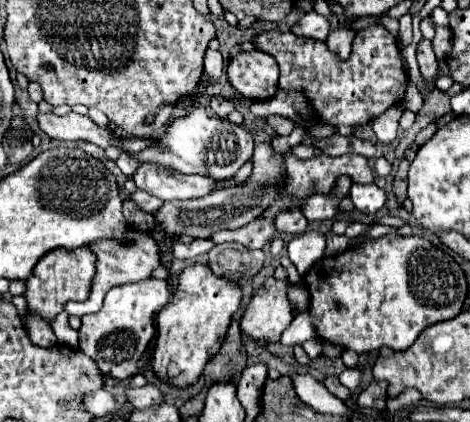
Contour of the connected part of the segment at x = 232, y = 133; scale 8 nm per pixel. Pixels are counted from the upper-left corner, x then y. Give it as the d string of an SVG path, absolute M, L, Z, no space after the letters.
M194 108L186 118L174 120L168 126L166 134L158 138L156 146L150 146L138 154L120 154L116 164L124 176L132 176L138 168L138 162L154 162L176 168L180 172L186 170L190 174L202 174L214 180L224 180L234 176L248 160L252 160L252 150L254 138L242 126L232 124L228 120L206 116L206 110Z

